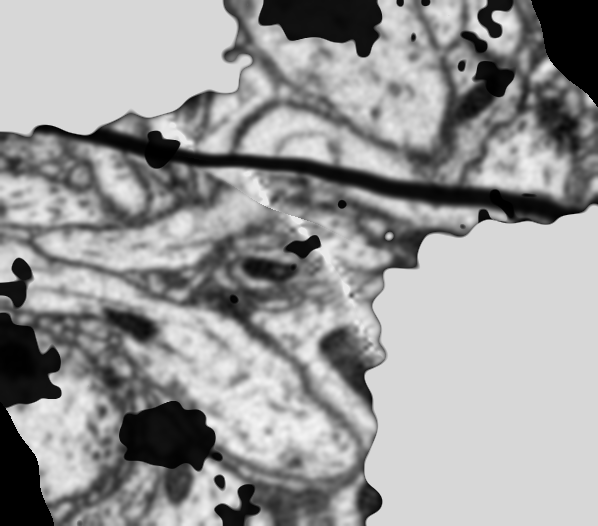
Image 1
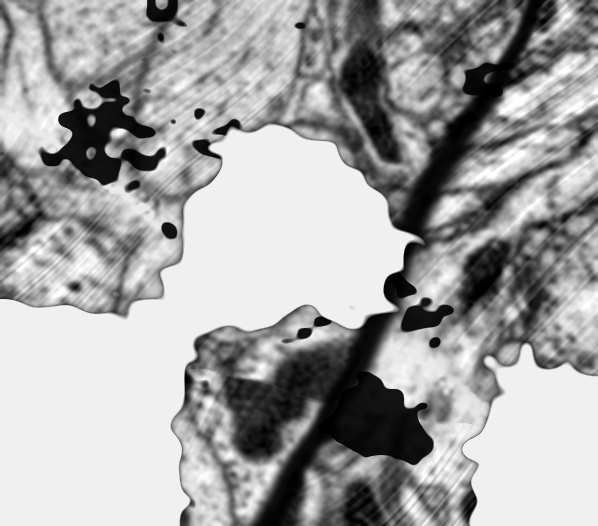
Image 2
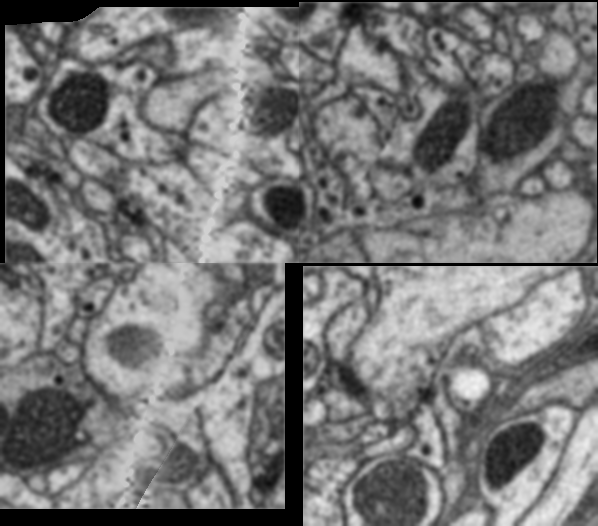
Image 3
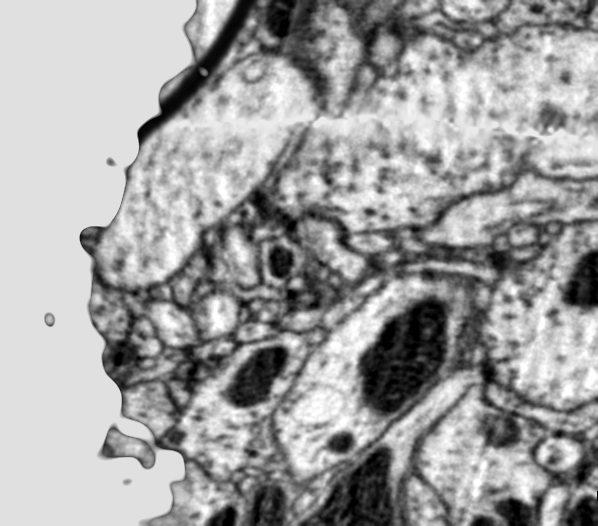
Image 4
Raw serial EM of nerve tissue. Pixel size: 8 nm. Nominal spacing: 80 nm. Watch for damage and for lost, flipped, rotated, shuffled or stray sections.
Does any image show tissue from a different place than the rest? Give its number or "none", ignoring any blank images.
3

